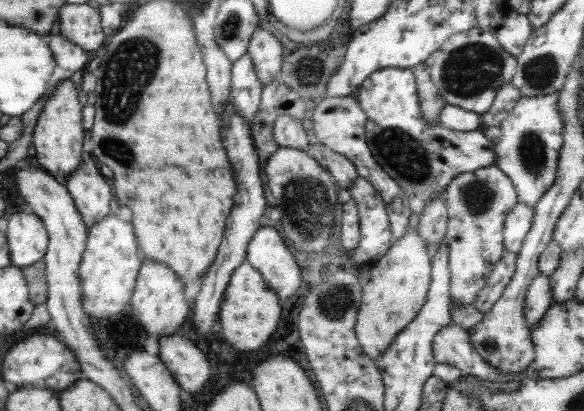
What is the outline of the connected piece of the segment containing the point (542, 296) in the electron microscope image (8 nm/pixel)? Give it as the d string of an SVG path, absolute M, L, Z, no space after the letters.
M539 274L534 277L526 289L524 311L527 324L531 330L538 325L548 307L553 304L550 280L549 276Z

